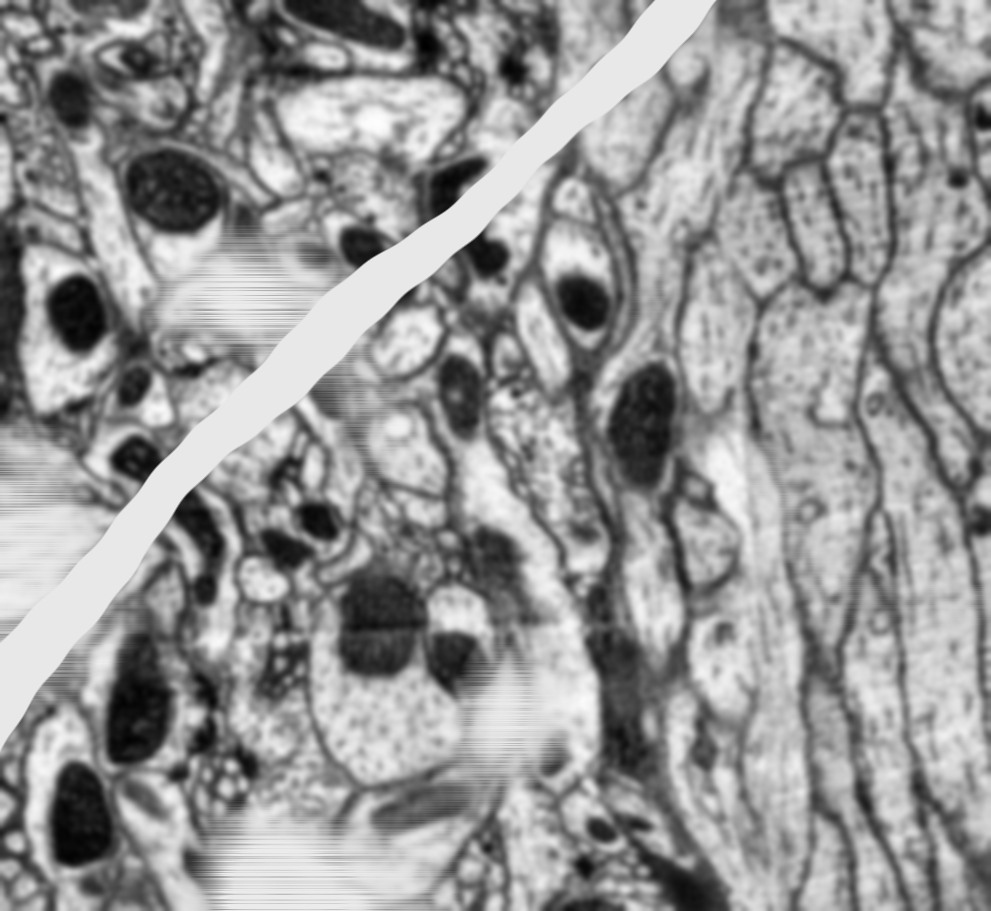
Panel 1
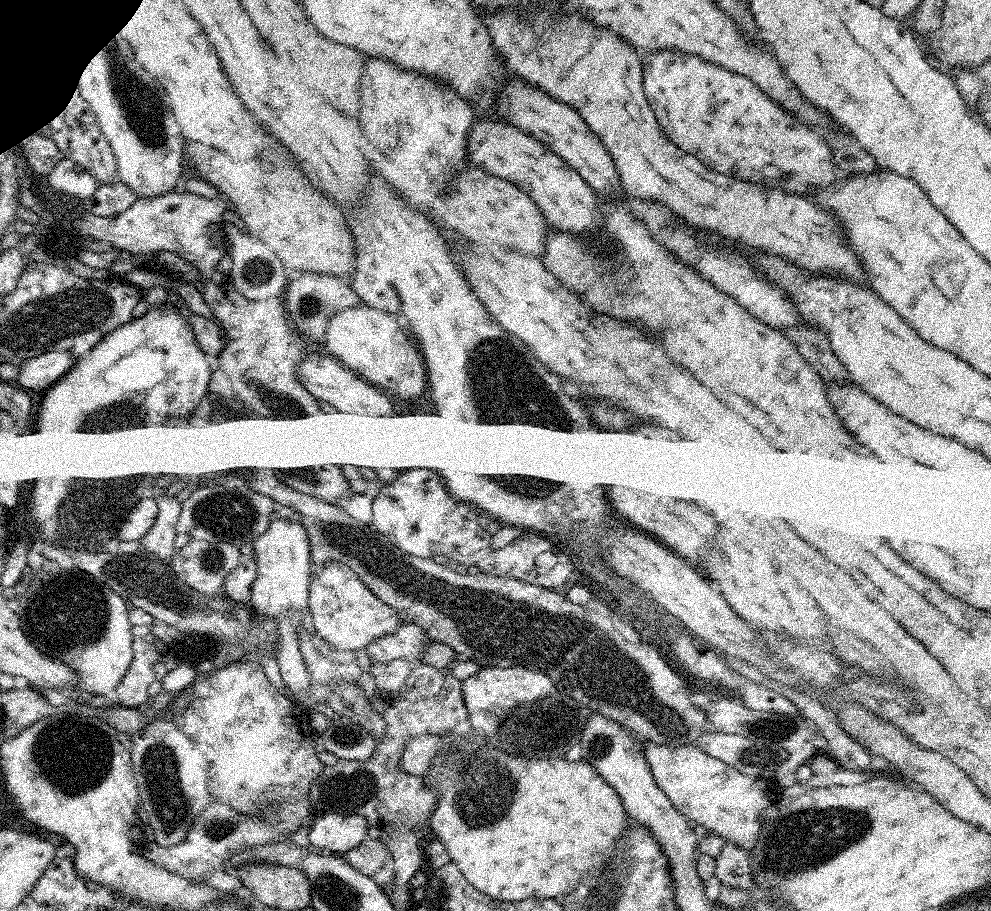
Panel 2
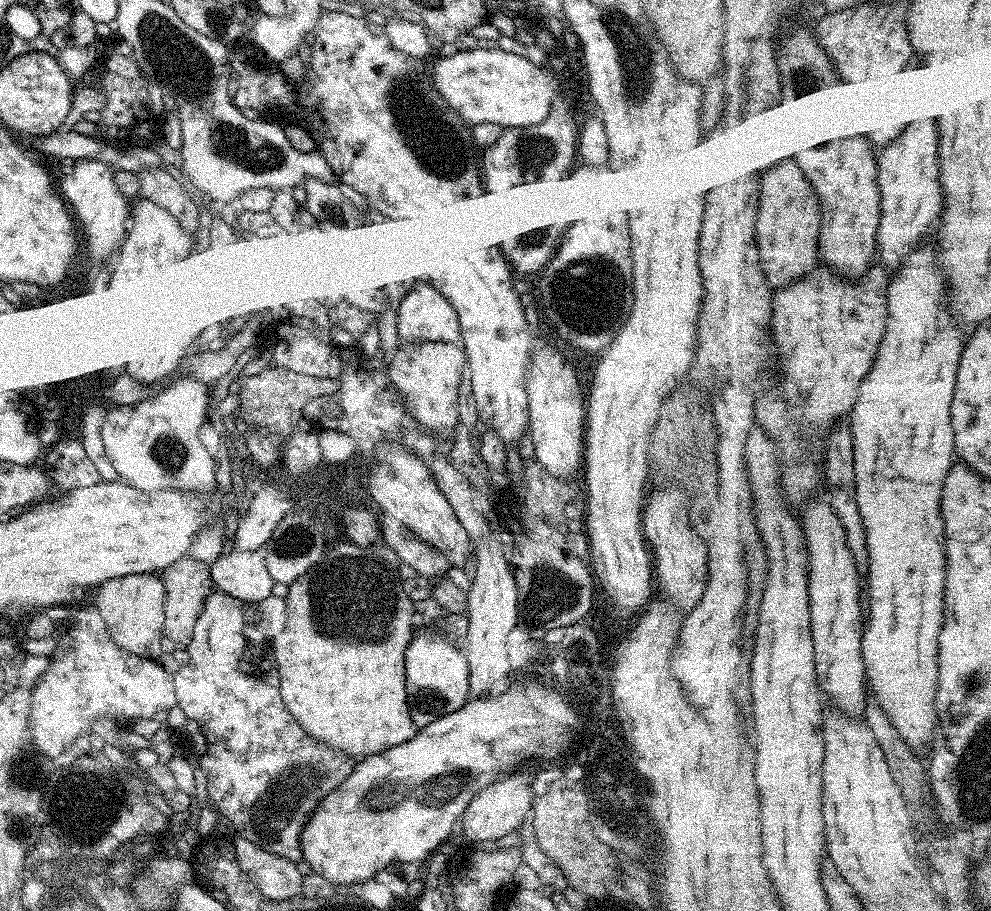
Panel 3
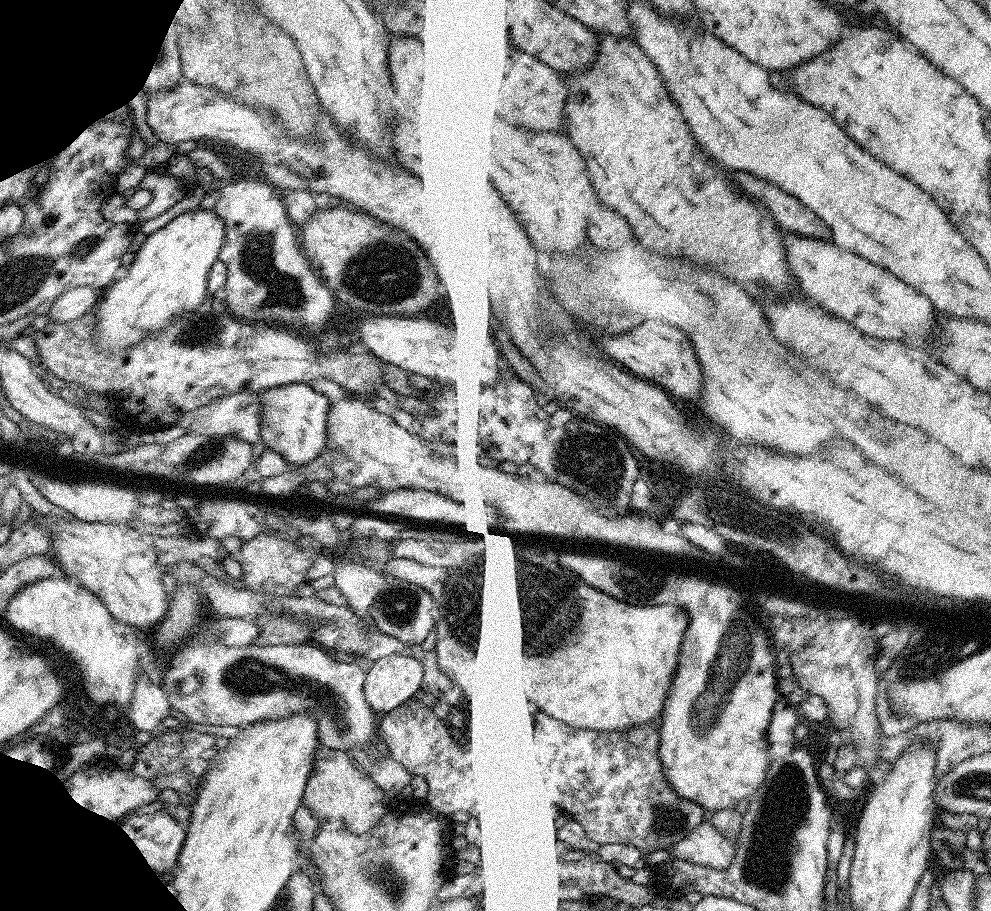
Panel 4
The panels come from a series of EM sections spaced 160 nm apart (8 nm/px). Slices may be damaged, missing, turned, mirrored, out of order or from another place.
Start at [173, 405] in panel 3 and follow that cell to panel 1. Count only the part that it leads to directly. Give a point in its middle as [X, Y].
[201, 524]

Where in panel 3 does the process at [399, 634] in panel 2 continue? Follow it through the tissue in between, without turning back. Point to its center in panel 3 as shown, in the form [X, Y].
[427, 561]

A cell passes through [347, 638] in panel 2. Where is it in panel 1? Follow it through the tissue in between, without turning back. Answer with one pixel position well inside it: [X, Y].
[400, 446]

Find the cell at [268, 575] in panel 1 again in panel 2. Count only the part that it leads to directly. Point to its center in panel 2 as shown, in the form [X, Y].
[335, 833]

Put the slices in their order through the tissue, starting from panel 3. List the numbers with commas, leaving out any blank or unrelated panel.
3, 4, 1, 2

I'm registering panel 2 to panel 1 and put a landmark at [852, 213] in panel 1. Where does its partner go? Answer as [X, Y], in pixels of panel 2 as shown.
[519, 109]

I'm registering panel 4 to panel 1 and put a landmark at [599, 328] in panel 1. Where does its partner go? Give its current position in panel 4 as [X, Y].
[426, 287]

